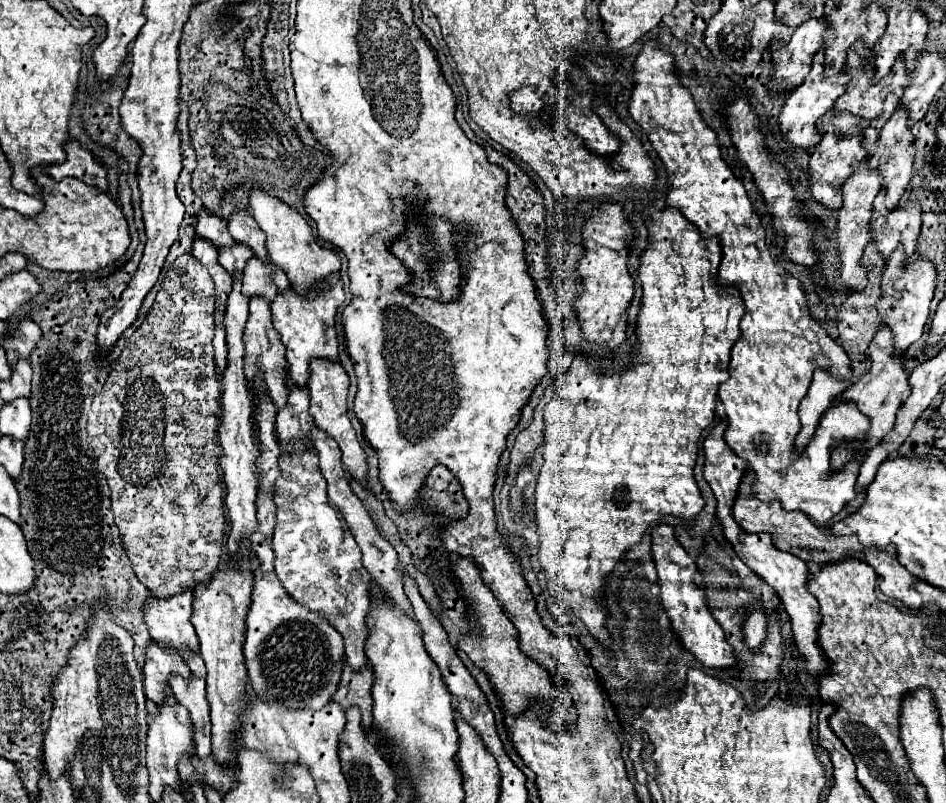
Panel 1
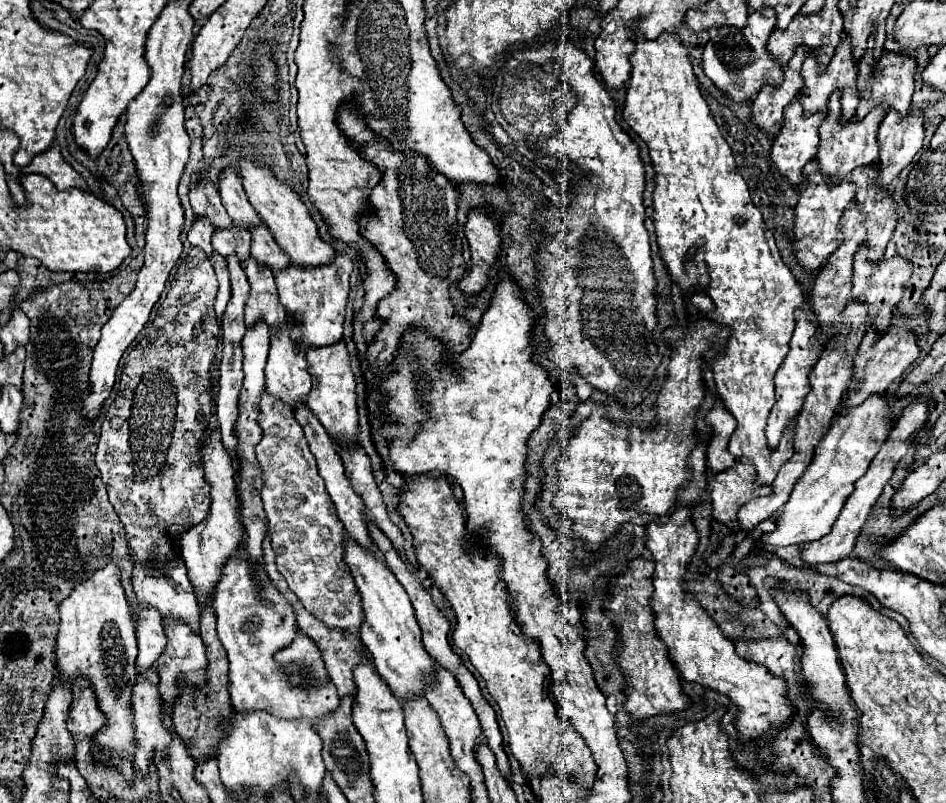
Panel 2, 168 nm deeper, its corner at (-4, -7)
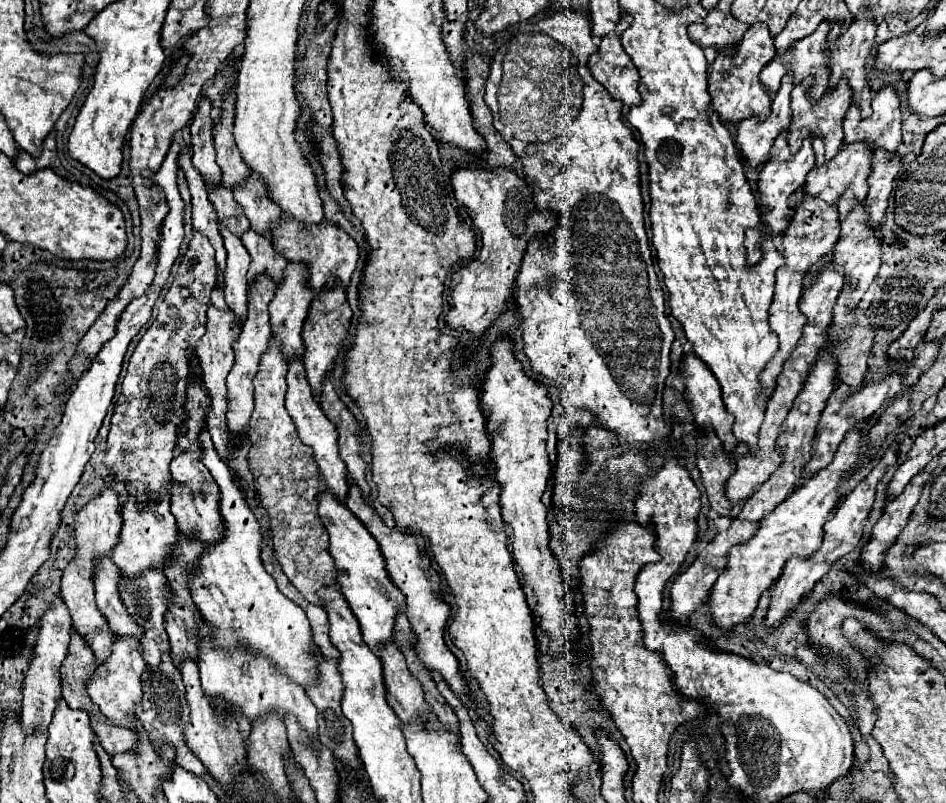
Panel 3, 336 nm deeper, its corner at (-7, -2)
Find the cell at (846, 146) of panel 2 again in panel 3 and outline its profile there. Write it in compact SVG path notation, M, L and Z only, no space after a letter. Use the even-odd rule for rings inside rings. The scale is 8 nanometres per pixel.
M814 137L812 147L814 147L814 153L816 153L816 165L806 177L806 193L810 193L812 197L820 197L826 203L836 203L838 197L852 185L854 195L858 199L866 199L868 177L870 177L870 171L872 171L872 149L864 141L842 145L842 149L830 161L824 159L824 139L822 137Z

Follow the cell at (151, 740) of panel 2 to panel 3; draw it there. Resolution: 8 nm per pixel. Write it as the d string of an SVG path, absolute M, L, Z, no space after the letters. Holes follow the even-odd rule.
M116 637L116 647L112 647L112 657L108 657L108 665L98 665L92 679L88 681L88 693L94 705L102 711L102 715L118 727L136 729L132 717L136 705L142 701L142 673L146 671L148 663L144 661L144 655L140 653L140 641L138 639L126 639Z

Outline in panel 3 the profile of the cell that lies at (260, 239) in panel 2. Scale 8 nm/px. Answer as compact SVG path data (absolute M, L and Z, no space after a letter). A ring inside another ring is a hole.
M252 173L248 179L248 185L242 189L234 189L234 199L242 205L252 229L262 235L272 239L272 229L280 221L280 207L268 199L264 185L260 185L260 179Z

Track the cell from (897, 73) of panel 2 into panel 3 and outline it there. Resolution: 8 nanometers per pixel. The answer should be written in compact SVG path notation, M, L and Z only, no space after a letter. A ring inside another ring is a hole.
M884 85L872 99L872 115L862 117L860 105L852 103L844 119L844 141L868 141L872 147L884 147L890 153L896 151L902 127L902 105L898 89Z

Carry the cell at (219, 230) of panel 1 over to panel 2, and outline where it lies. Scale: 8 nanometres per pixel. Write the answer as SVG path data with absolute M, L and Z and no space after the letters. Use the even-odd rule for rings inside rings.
M201 178L199 182L195 182L189 190L189 198L191 198L195 216L207 216L213 222L213 226L233 224L233 220L229 218L229 214L225 212L223 204L221 204L215 184L209 178Z

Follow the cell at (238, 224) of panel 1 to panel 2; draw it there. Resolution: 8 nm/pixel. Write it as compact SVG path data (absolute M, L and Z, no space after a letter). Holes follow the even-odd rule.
M227 166L219 176L219 194L223 200L223 206L227 208L227 214L233 218L237 226L257 226L261 224L261 218L249 204L249 198L243 190L241 178L237 176L237 170L233 166Z

